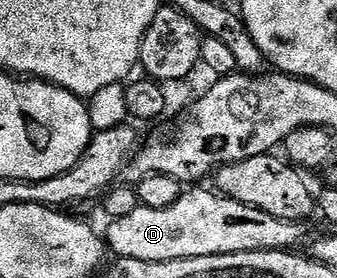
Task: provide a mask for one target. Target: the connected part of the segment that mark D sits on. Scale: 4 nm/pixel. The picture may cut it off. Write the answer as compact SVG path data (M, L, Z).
M203 186L196 192L184 191L179 201L168 208L145 208L138 206L131 214L119 219L112 219L105 232L105 244L116 252L116 257L137 262L173 262L185 258L201 258L202 256L220 256L221 254L237 254L238 252L261 252L264 250L283 250L295 240L296 225L275 219L253 206L233 200L230 196L206 192Z

